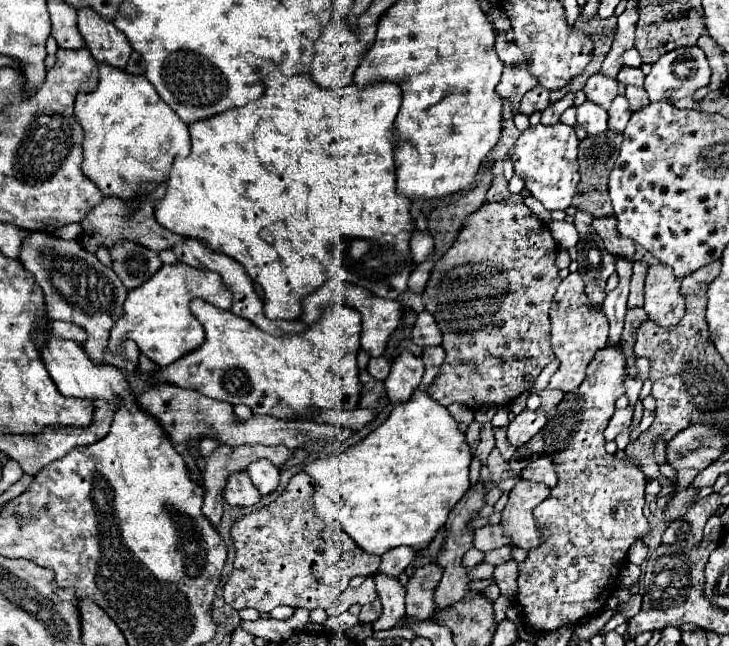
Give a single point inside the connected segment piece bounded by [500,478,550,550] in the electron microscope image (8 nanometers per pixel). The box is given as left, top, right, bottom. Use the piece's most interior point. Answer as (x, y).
(517, 521)

